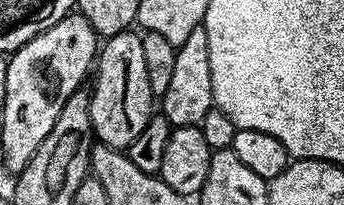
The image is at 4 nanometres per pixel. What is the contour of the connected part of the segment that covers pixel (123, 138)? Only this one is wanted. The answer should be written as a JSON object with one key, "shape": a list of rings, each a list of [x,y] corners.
{"shape":[[[127,30],[109,37],[101,45],[96,57],[96,73],[98,77],[94,80],[94,88],[90,92],[90,113],[92,114],[92,124],[95,139],[101,144],[106,144],[109,148],[119,150],[129,149],[130,144],[136,140],[137,135],[147,125],[152,115],[150,103],[155,103],[156,98],[151,94],[148,86],[148,69],[144,67],[144,46],[142,36],[137,31]]]}

